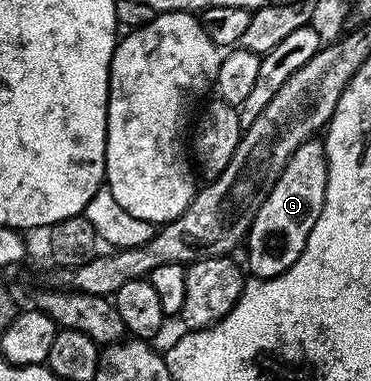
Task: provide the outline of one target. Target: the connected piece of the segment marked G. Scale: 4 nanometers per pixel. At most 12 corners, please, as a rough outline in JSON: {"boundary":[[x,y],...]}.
{"boundary":[[300,144],[250,225],[245,265],[275,278],[320,220],[325,145]]}

